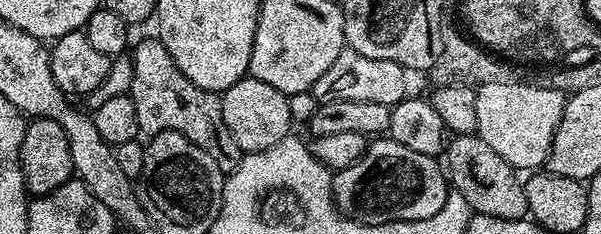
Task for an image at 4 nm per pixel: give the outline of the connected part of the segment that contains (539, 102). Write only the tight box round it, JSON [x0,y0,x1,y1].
[475,80,566,172]

